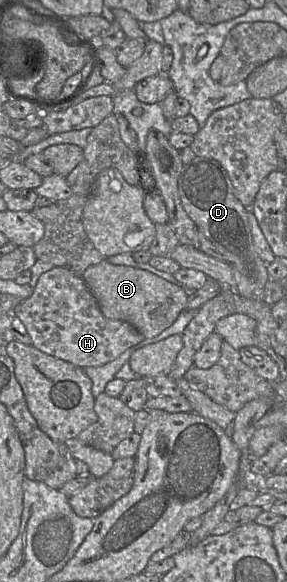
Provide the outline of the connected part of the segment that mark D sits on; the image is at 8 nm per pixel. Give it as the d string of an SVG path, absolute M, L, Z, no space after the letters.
M195 156L190 163L183 165L178 179L178 192L184 210L198 230L204 233L234 268L236 279L234 290L248 299L264 299L266 297L266 285L270 281L267 264L256 252L248 221L248 209L235 197L232 183L223 166L211 157Z

